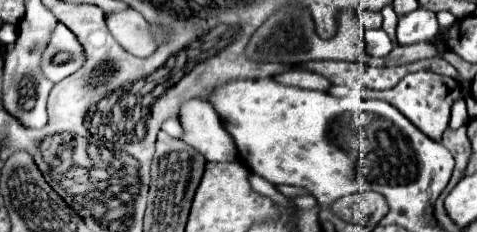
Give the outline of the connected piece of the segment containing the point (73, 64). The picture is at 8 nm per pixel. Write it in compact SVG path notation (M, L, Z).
M58 22L48 40L46 50L42 52L42 74L52 82L60 82L62 78L76 72L82 66L82 62L82 46L78 46L74 34L62 22Z

